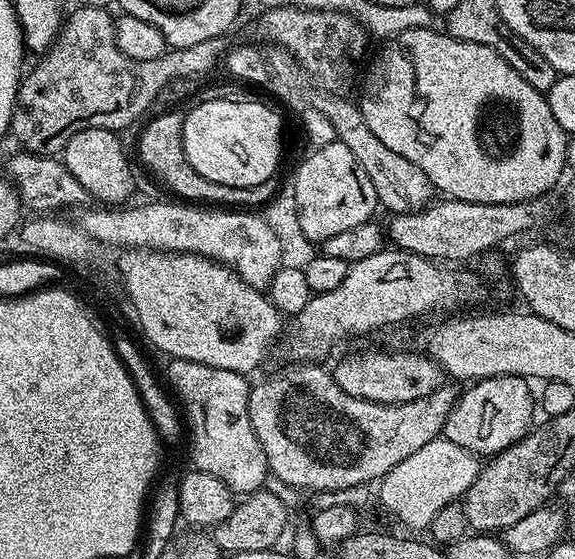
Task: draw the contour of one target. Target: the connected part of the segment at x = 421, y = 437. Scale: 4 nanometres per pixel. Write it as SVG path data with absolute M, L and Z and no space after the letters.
M311 364L315 366L295 366L292 370L283 370L280 374L275 374L272 378L267 378L264 382L255 382L251 387L251 395L248 396L248 412L251 420L253 432L256 433L257 440L260 441L261 448L265 452L265 460L267 461L268 471L272 475L279 477L287 486L296 486L299 490L351 490L354 486L363 486L366 482L372 484L378 483L393 468L397 468L397 464L401 464L401 460L413 456L413 452L418 452L425 444L429 444L429 440L440 437L445 428L445 420L449 416L449 412L453 412L455 407L455 399L457 390L447 386L451 384L441 384L433 392L429 392L429 396L421 396L417 400L409 400L401 404L381 404L380 402L370 402L364 398L357 396L349 396L349 392L345 392L337 384L334 373L330 369L322 370L322 365Z

